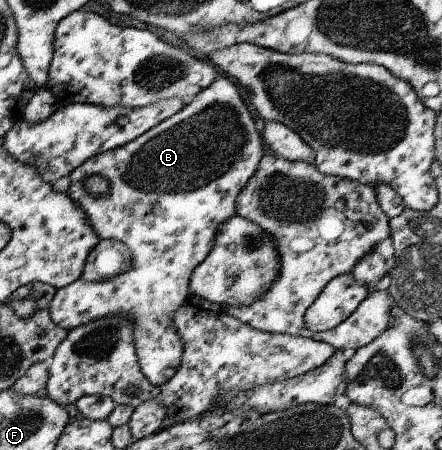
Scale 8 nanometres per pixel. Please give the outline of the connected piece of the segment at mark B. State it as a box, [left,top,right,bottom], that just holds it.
[48,74,264,385]

